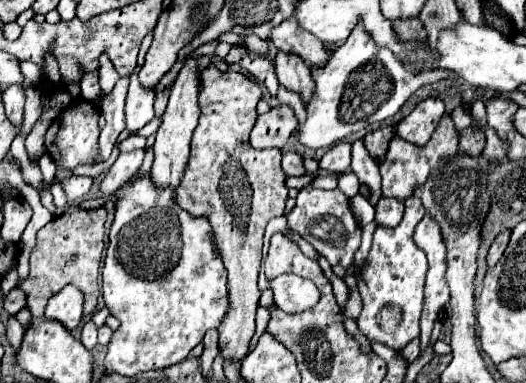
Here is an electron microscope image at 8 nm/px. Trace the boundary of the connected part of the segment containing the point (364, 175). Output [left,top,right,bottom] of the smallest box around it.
[351,140,381,204]

